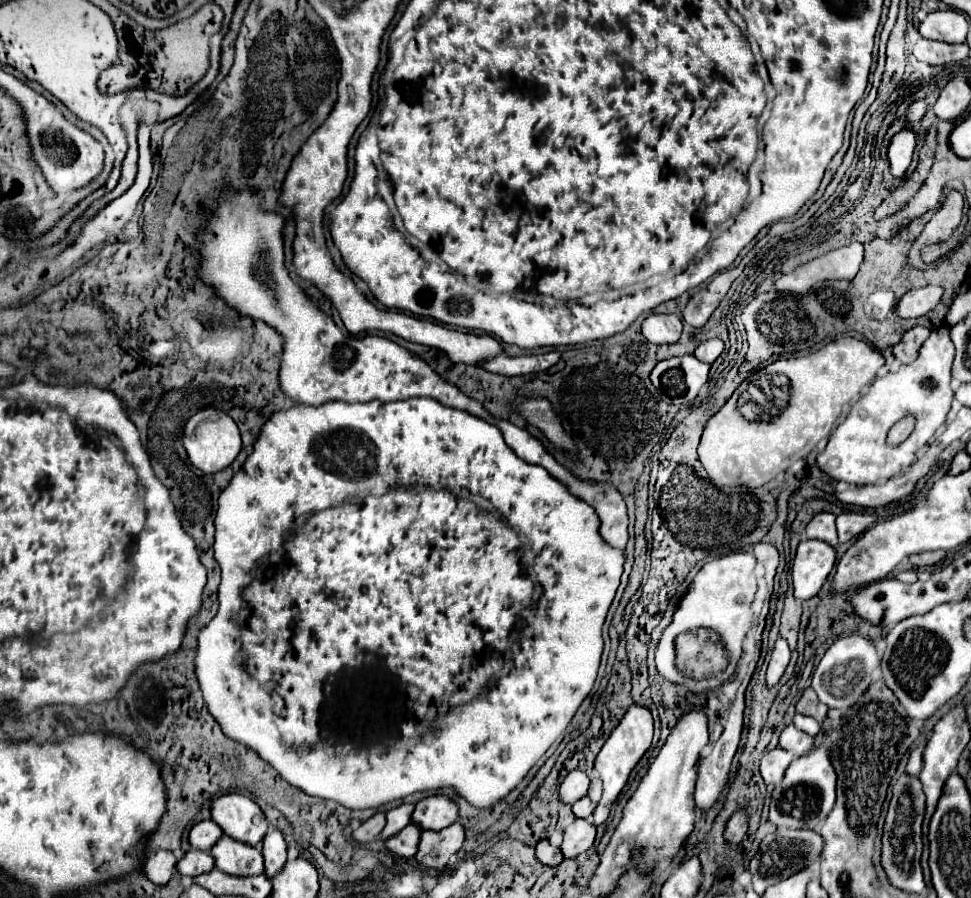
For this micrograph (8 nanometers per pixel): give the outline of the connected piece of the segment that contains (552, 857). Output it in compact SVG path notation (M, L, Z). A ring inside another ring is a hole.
M539 841L537 843L537 859L543 863L543 865L559 865L561 861L563 861L563 853L561 853L561 849L557 849L557 847L551 847L551 843L549 841Z

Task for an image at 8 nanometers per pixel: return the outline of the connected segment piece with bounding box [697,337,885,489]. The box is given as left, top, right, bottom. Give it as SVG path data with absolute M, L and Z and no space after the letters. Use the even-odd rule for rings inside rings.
M839 337L809 357L775 361L759 371L753 371L737 387L733 397L707 421L701 435L697 453L709 479L717 487L749 489L761 487L775 479L777 473L809 455L821 439L829 437L843 405L875 379L875 373L883 363L883 355L867 341ZM755 385L761 389L761 399L757 403L767 407L771 421L747 421L739 413L739 407L745 403L743 395L755 393Z

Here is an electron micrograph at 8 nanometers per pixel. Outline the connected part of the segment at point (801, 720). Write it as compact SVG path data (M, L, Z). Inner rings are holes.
M799 713L793 717L793 725L795 725L799 731L803 731L803 733L807 733L807 735L811 735L811 737L815 737L815 735L819 733L819 729L821 729L815 719L805 717L805 715L799 715Z

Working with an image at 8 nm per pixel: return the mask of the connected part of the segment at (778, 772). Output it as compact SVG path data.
M775 747L761 759L761 777L767 785L777 785L781 783L789 763L793 761L791 753L785 753L781 747Z

